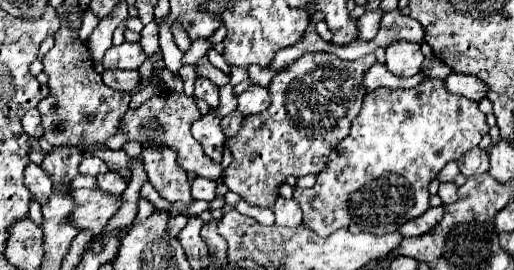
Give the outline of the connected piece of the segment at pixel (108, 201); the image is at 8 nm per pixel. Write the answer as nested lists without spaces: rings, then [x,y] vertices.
[[[98,188],[72,190],[72,196],[76,198],[72,224],[82,230],[90,230],[96,236],[122,206],[122,194],[104,194]]]

